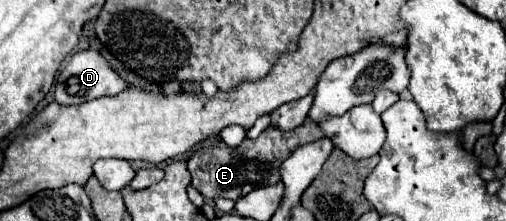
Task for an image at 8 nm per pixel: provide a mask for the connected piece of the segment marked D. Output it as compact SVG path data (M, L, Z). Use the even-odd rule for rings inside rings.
M83 50L73 54L69 64L59 72L55 100L59 104L83 104L87 100L95 100L101 96L115 96L127 88L129 88L127 80L121 78L97 50Z

